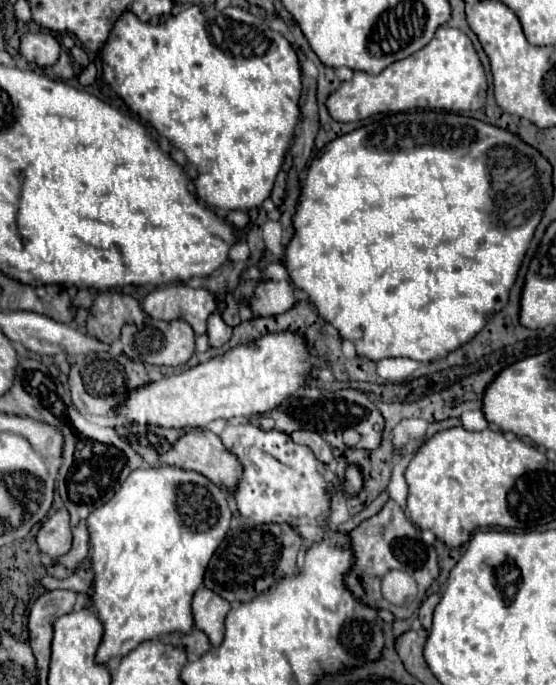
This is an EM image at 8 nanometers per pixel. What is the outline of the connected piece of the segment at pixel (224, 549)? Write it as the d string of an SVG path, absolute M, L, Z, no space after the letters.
M244 521L236 529L230 529L216 553L216 563L208 565L204 585L228 599L232 605L248 603L260 593L266 593L284 577L292 577L298 571L298 553L302 551L302 537L292 525L266 523L258 525Z

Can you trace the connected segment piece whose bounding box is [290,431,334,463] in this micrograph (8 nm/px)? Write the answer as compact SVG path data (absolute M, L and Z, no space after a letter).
M296 431L296 433L292 433L290 437L292 437L294 443L310 447L318 461L330 463L330 461L334 459L334 457L332 457L332 449L330 449L330 445L328 445L318 433L312 433L312 431Z

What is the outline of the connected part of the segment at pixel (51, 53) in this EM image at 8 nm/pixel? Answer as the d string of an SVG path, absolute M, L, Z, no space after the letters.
M28 31L20 37L20 53L32 65L50 67L60 55L60 43L50 33Z

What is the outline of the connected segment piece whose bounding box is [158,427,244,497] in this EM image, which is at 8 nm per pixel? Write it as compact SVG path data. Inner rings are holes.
M188 429L184 437L180 437L180 441L176 441L176 445L164 453L158 461L160 465L170 465L170 467L180 467L180 469L186 469L186 471L196 471L196 473L202 473L204 477L208 477L214 485L218 485L220 489L224 489L230 497L234 495L236 491L236 485L242 477L242 465L238 461L238 457L234 453L230 453L224 443L220 441L218 435L214 435L212 431L208 429Z

